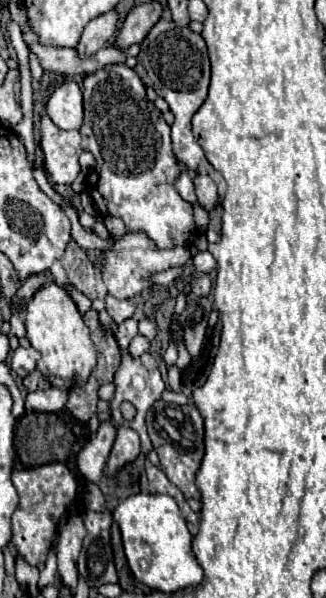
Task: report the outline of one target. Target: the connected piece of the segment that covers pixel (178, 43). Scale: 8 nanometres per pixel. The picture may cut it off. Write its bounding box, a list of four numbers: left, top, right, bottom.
[137,18,225,200]

